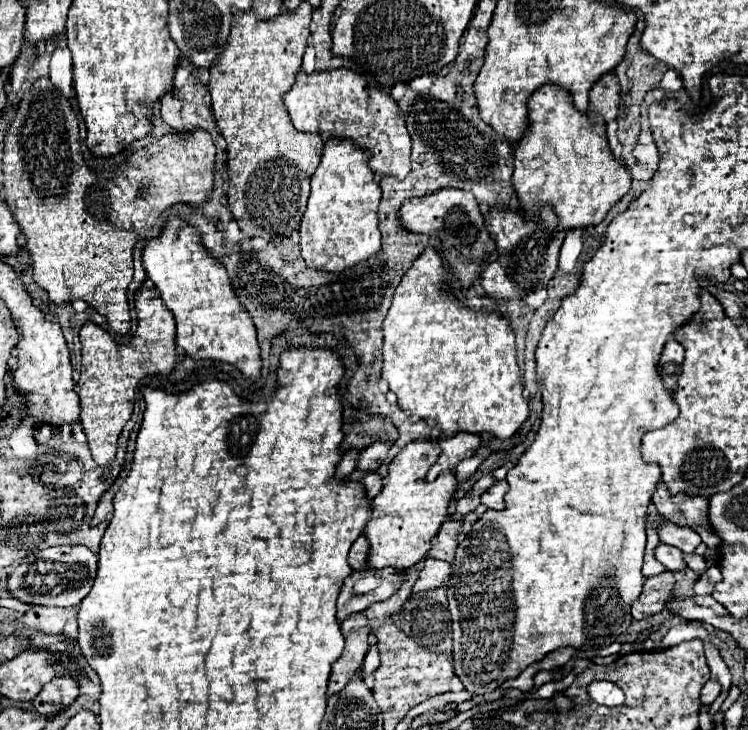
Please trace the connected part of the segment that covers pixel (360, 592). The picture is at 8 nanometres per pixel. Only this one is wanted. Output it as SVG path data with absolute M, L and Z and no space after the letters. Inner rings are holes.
M363 570L345 578L343 590L337 600L337 622L349 618L349 614L365 612L371 604L387 600L405 582L397 570Z

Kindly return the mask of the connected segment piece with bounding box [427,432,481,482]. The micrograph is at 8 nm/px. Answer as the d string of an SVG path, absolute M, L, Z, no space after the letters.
M459 432L451 438L443 438L441 442L441 454L437 464L433 464L433 468L427 474L427 480L435 480L443 470L455 468L461 460L469 458L475 454L475 450L481 446L481 436L479 434L465 434Z

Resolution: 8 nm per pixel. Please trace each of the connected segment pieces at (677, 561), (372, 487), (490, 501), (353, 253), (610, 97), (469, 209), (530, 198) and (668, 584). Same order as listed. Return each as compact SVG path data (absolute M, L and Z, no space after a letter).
M659 544L657 550L655 550L655 558L667 566L667 570L675 572L675 570L685 570L685 562L683 562L683 552L673 548L673 546L667 546L667 544Z
M355 470L347 476L347 480L361 480L367 488L367 496L369 498L375 498L379 492L381 492L381 476L377 472L365 472L365 470Z
M501 480L501 482L495 482L483 496L481 496L481 504L485 504L487 508L493 508L493 510L503 510L505 508L505 492L509 490L507 482Z
M331 136L325 142L321 164L311 178L311 196L301 218L301 254L311 268L343 272L381 250L377 206L381 188L369 168L369 155L347 138Z
M613 72L603 74L603 78L599 78L599 82L593 84L591 88L591 108L589 108L589 116L593 118L595 114L603 116L605 120L615 120L617 118L617 110L619 110L619 80Z
M445 188L445 190L437 190L429 196L403 202L401 222L403 222L405 230L409 230L409 232L413 230L415 234L437 236L437 240L443 246L443 256L445 256L445 260L449 260L451 272L463 284L463 292L467 292L467 286L481 274L481 264L489 262L489 256L495 250L495 242L485 228L477 200L473 198L473 194L469 194L465 190Z
M557 84L539 86L539 90L529 98L527 112L529 112L529 128L515 146L515 172L511 180L519 196L521 208L525 210L523 214L533 216L545 204L551 204L559 216L559 228L563 230L597 226L611 210L611 206L619 202L631 188L631 174L627 166L615 160L609 148L605 122L601 122L601 118L591 120L587 112L579 112L573 106L571 94Z
M663 572L663 574L647 578L641 596L631 604L633 618L643 620L643 618L649 618L649 616L661 612L673 590L673 584L675 584L675 580L673 580L671 572Z

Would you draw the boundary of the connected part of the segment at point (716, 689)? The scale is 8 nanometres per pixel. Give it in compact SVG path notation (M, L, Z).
M709 680L709 682L703 686L703 690L701 690L701 704L703 704L703 706L713 704L715 698L719 696L719 692L721 692L721 684Z

